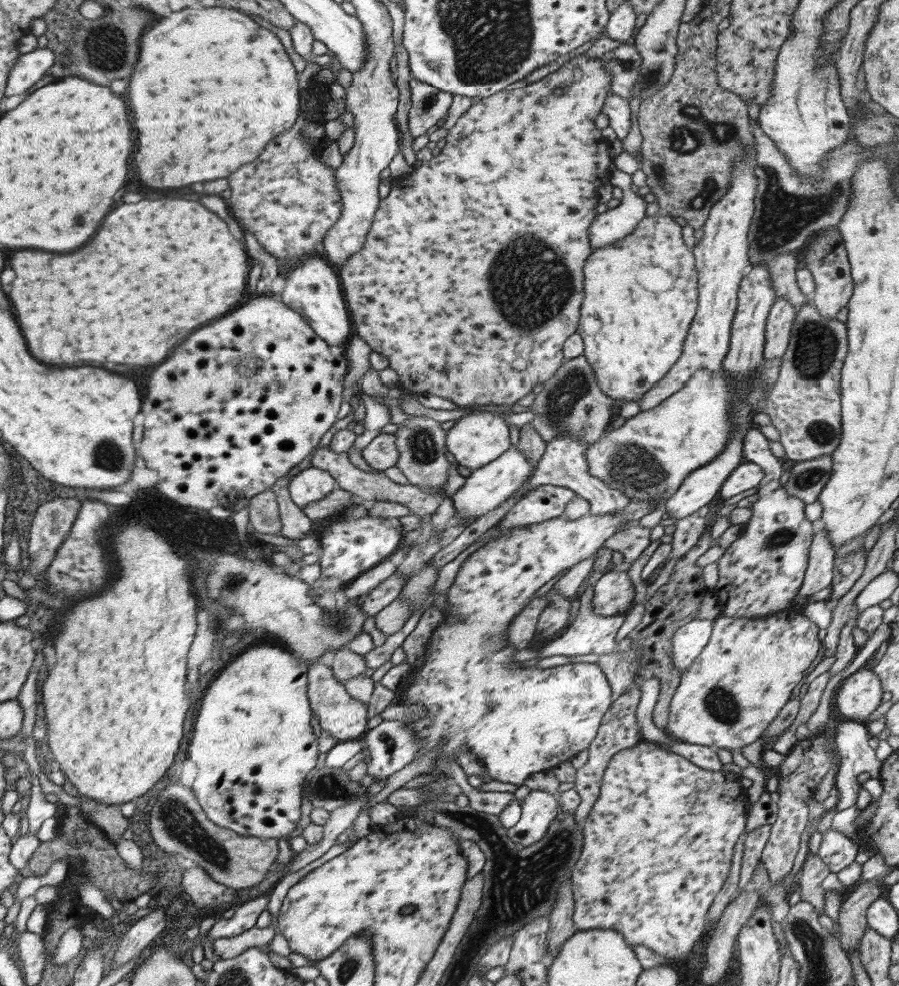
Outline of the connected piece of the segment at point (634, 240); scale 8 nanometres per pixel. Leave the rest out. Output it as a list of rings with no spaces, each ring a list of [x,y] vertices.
[[[660,212],[654,216],[644,215],[642,220],[639,220],[636,228],[627,237],[621,238],[608,246],[594,249],[584,263],[583,275],[584,298],[581,304],[579,325],[577,326],[577,333],[583,338],[583,356],[588,360],[588,364],[592,366],[594,376],[596,376],[596,384],[604,392],[604,395],[616,399],[616,405],[619,406],[622,406],[625,402],[630,402],[630,400],[638,402],[646,392],[650,391],[650,388],[654,388],[668,374],[670,368],[679,360],[682,355],[683,344],[688,334],[688,329],[691,327],[692,319],[696,314],[699,295],[698,275],[695,269],[693,251],[688,248],[683,239],[683,228],[670,215],[666,215],[664,212]]]

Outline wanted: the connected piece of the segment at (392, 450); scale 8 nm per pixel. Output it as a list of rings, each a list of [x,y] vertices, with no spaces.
[[[382,432],[366,445],[361,454],[367,464],[377,471],[394,467],[400,456],[395,436],[392,433]]]

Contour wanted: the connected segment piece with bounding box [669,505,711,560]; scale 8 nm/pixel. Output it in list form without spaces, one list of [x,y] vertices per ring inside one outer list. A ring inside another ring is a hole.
[[[706,505],[692,512],[690,516],[678,519],[671,542],[670,560],[682,558],[691,548],[696,546],[707,528],[707,516],[710,509],[710,506]]]

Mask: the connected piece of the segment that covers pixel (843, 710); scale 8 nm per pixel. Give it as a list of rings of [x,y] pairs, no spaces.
[[[863,666],[847,677],[836,695],[840,714],[854,721],[866,720],[881,705],[882,685],[880,677]]]

